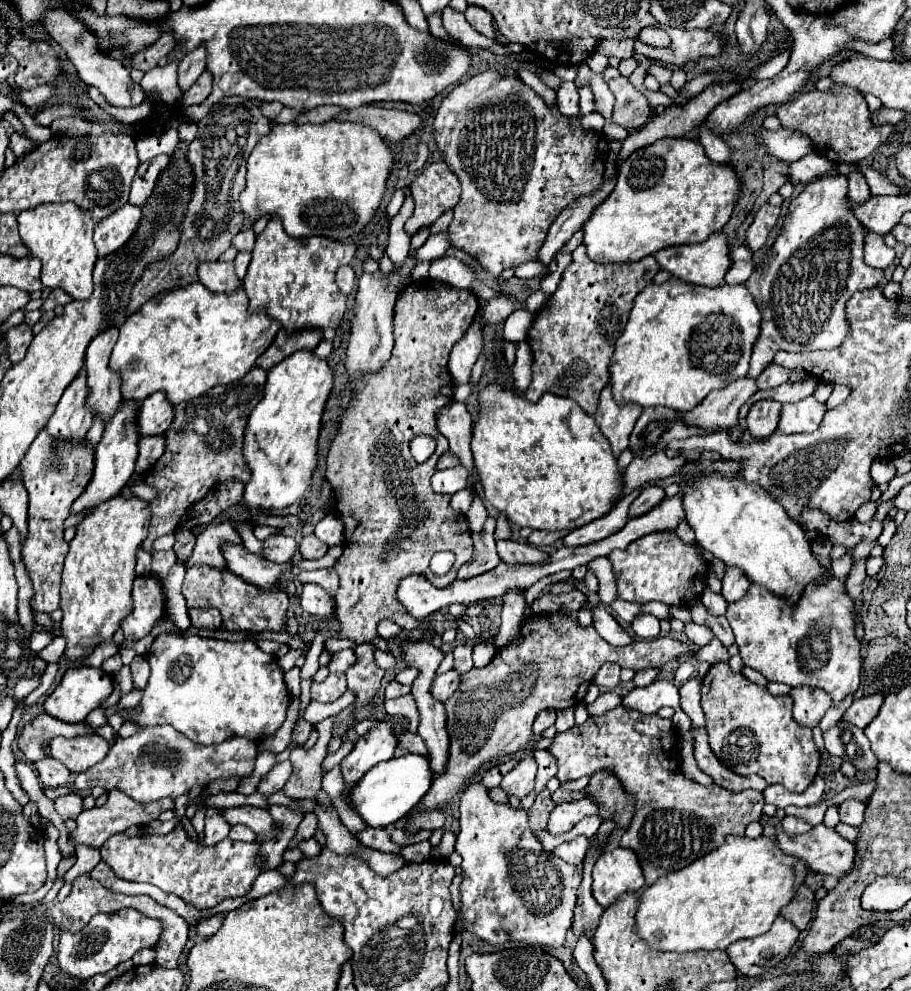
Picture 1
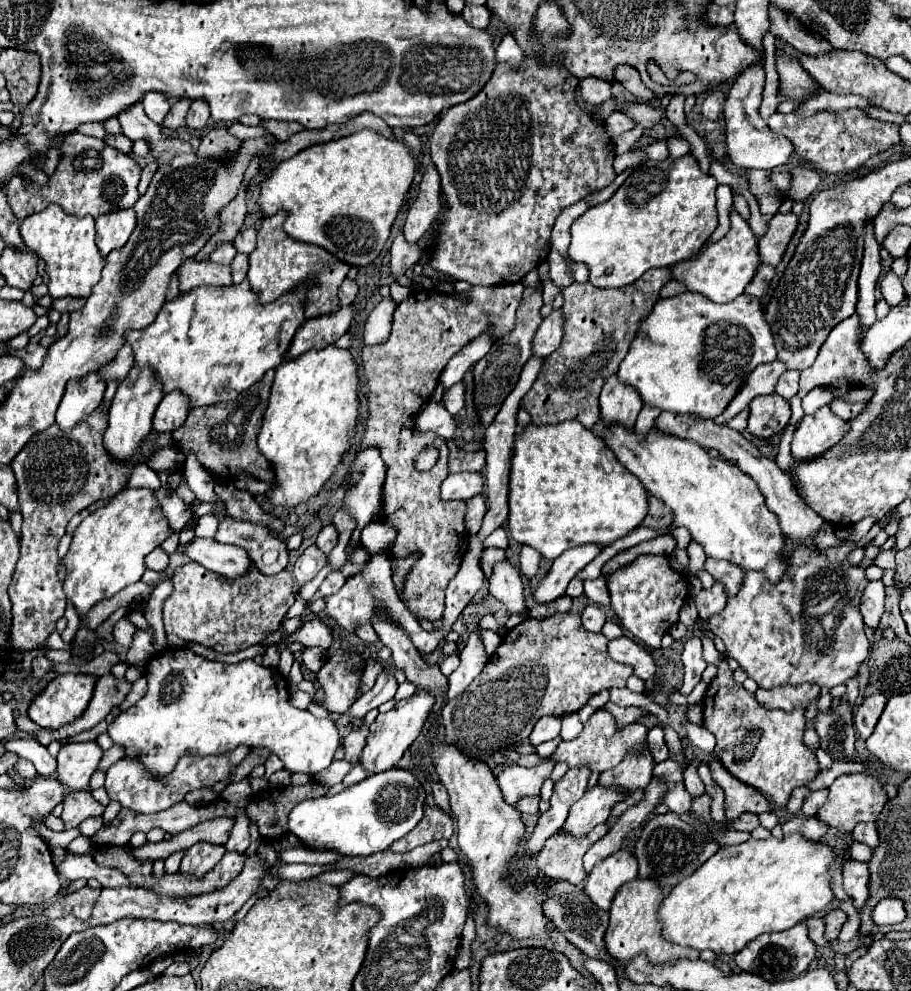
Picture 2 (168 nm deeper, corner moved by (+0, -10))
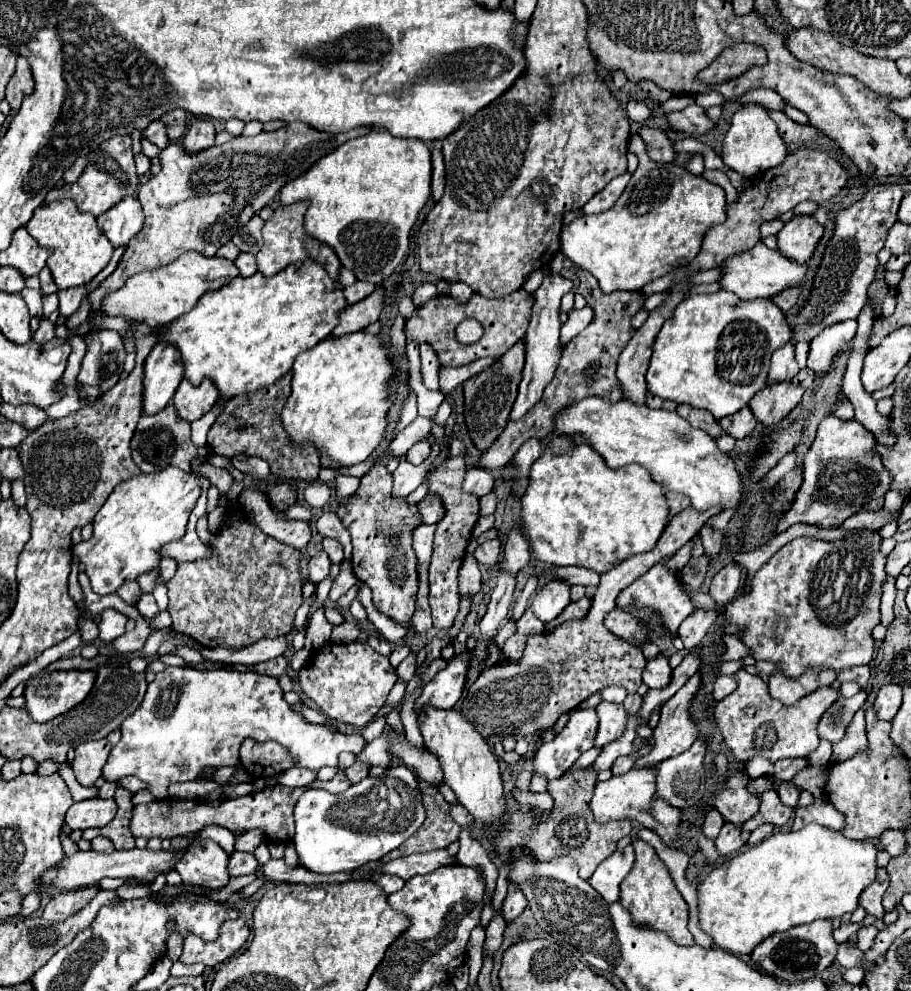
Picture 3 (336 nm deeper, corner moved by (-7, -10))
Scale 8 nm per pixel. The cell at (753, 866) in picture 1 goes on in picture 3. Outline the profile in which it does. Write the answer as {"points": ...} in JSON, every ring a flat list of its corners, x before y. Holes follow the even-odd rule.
{"points":[[814,822,804,826,802,830,796,830,796,832,774,832,774,836,762,840,756,846,750,846,750,848,734,854,732,858,724,860,722,864,718,864,716,868,712,868,706,874,706,878,698,884,698,890,696,890,696,896,698,896,698,926,700,926,700,930,704,930,714,940,714,944,718,948,732,952,736,956,748,956,762,940,766,940,774,932,782,932,782,930,788,930,788,928,794,928,794,926,800,926,800,924,810,924,818,918,840,918,846,912,854,912,856,906,858,906,858,896,862,894,862,890,868,884,872,884,874,876,876,876,876,846,870,844,870,842,850,840,842,832,832,832,830,828,824,828,824,826,814,824]]}

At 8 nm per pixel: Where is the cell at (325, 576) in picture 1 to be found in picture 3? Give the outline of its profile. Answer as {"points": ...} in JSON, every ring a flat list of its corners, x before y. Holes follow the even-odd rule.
{"points":[[344,562,344,564,342,564,342,570,340,570,340,574,338,574,338,578,332,582,328,600,330,600,330,602,336,602,346,590,350,590,350,588,356,584,356,580,358,580,358,578,354,576,350,562]]}

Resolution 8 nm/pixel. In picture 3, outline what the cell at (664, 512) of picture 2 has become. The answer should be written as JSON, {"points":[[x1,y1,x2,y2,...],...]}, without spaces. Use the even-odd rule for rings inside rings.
{"points":[[668,492,666,498,668,498,668,510,670,510,670,516,676,516,678,512,682,512,682,510,686,510,686,508,690,506,688,500,684,500,684,496,676,496,676,492]]}

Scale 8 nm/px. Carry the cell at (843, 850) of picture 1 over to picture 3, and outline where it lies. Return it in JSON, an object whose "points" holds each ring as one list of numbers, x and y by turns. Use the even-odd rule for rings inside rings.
{"points":[[878,868,876,880,872,882,872,886,868,886,864,890,864,894,860,894,860,906,866,908,866,912,878,920,886,914,884,906,882,906,882,894,886,888,888,888,888,874,884,868]]}

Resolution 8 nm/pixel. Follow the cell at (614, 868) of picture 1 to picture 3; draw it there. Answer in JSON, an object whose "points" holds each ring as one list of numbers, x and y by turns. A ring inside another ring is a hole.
{"points":[[626,846,624,850,616,850,612,856,608,856,592,874,590,886,606,900,606,902,618,902,620,898,620,884,626,878,626,874,634,866,634,848]]}

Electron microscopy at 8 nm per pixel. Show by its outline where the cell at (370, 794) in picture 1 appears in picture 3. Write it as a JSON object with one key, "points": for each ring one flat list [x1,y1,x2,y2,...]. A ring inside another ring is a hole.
{"points":[[392,766,382,776,368,776,342,794,308,788,296,808,294,844,300,864,312,872,332,874,354,870,370,860,380,860,408,840,426,820,418,778,406,766]]}

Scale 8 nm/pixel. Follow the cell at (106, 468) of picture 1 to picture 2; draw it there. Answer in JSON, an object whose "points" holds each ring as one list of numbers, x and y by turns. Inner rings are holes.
{"points":[[131,368,129,376,119,384,119,390,113,398,113,404,109,410,109,428,105,430,105,448,115,460,131,462,131,456,135,454,135,450,151,432,153,412,157,410,157,404,161,400,163,400,161,384,153,380,153,372,149,372,149,368]]}

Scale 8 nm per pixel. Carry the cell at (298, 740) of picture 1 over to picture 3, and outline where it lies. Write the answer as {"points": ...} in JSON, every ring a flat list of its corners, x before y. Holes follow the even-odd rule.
{"points":[[168,666,160,674,156,674,156,678,148,684,142,704,132,716,128,716,122,722,120,730,122,738,108,756,108,762,104,766,104,778,108,782,114,782,126,776,136,776,144,784,148,784,148,790,154,794,154,798,166,798,168,786,172,782,196,780,200,768,240,764,238,750,246,738,252,738,256,742,274,740,290,752,296,768,308,768,316,772,324,766,338,766,340,752,358,754,366,746,366,740,360,734,348,736,342,734,338,728,308,722,284,700,284,692,278,684,278,678,260,672,238,672,224,668,196,670,192,666]]}

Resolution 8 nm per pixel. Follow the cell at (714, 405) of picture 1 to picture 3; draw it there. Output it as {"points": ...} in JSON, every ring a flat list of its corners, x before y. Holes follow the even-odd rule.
{"points":[[788,342,784,348,780,348,772,354,772,364,770,364,766,384,778,384,778,382,792,380,798,372,800,372,800,368,794,358,794,346]]}

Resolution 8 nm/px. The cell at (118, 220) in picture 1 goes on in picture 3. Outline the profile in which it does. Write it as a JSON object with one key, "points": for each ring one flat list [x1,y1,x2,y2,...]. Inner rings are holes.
{"points":[[136,196,122,200,120,204,116,204,116,208,110,208,98,218,98,226,114,248,126,246,144,226,140,200]]}

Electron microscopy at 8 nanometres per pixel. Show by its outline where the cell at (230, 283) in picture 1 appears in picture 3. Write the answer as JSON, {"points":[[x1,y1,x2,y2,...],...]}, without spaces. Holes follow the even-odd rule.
{"points":[[186,252,174,264,132,276,120,290,112,292,102,302,102,312,108,316,128,318,130,322,140,322,140,324,144,322,150,328,156,328,156,326,172,322,174,318,186,314,188,310,192,310,196,306,198,298,206,290,220,288,222,284,230,282,236,276,238,276,238,268,230,260,224,260,218,256,206,258,198,252]]}

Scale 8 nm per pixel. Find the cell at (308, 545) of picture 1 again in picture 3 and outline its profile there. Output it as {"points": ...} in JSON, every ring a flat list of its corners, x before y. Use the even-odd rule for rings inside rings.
{"points":[[324,550,316,552,308,562,308,578,310,582,322,582,330,572,330,558]]}

